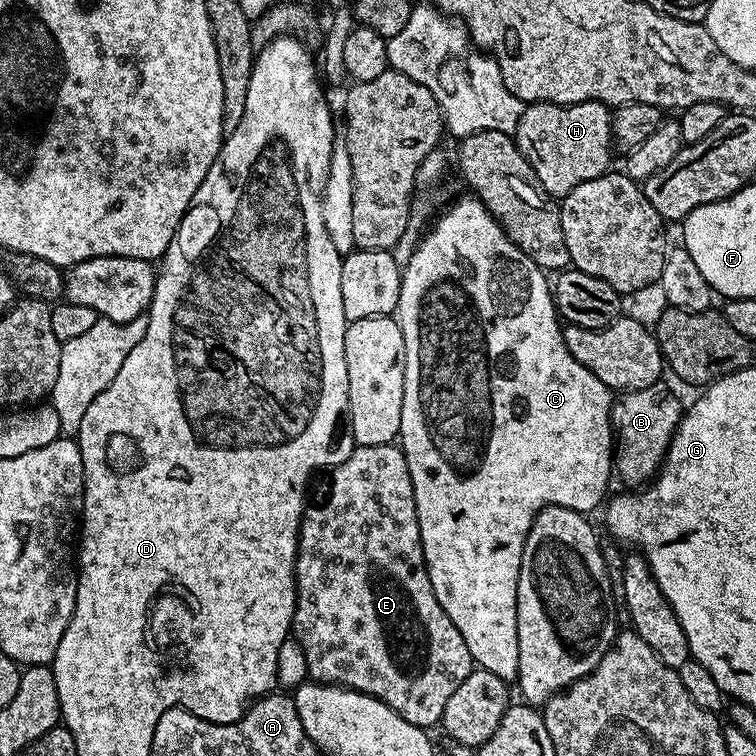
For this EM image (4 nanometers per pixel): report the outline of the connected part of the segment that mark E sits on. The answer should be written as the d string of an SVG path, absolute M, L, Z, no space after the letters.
M395 443L353 447L350 458L331 469L330 476L332 481L328 484L328 501L304 509L296 556L296 609L292 619L292 632L306 654L308 675L318 684L338 684L341 688L352 688L355 692L364 692L367 696L378 698L386 706L390 706L390 710L406 718L406 722L425 730L431 729L431 724L439 725L443 721L450 694L454 694L454 690L458 690L458 686L462 686L464 679L472 673L474 661L470 650L466 650L466 642L462 642L462 634L458 634L458 626L450 622L446 610L442 610L434 594L434 586L430 586L428 568L424 565L422 538L418 530L414 486L404 449Z

